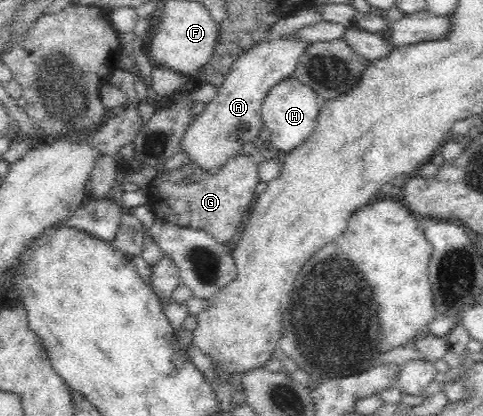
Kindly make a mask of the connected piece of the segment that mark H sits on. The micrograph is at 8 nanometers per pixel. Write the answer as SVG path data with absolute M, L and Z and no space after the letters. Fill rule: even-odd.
M294 77L278 83L270 91L261 111L263 126L270 131L269 141L274 146L274 153L278 155L288 154L302 146L306 139L314 132L316 120L320 115L322 104L310 87L299 83Z

